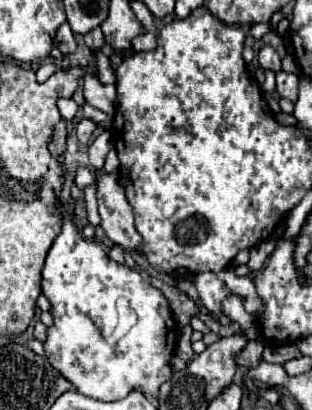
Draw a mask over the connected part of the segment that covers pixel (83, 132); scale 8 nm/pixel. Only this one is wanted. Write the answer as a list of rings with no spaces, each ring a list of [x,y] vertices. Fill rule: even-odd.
[[[83,119],[83,121],[77,125],[77,137],[79,137],[79,141],[81,141],[81,143],[89,143],[93,129],[95,129],[95,125],[93,125],[91,121]]]

